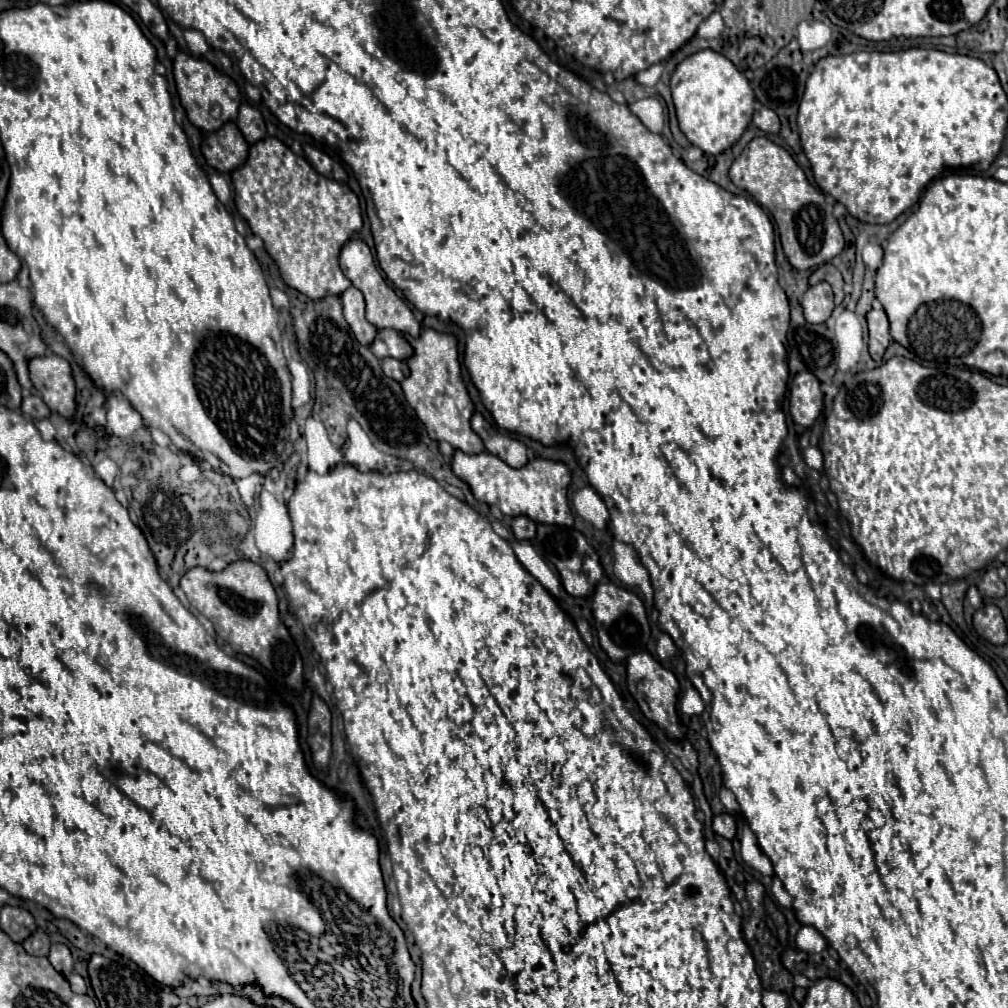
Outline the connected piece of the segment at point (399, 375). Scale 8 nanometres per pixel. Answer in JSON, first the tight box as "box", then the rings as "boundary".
{"box":[381,358,409,382],"boundary":[[[385,358],[383,360],[383,364],[381,364],[381,368],[383,368],[383,372],[385,372],[385,376],[389,376],[389,378],[393,378],[393,380],[397,380],[397,382],[401,382],[409,372],[409,368],[407,368],[407,364],[405,362],[401,362],[401,360],[395,360],[395,358]]]}

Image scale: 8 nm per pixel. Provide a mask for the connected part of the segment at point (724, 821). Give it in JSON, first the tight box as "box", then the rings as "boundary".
{"box":[713,814,737,840],"boundary":[[[719,814],[713,818],[713,830],[727,840],[732,840],[736,836],[737,826],[733,816],[729,814]]]}

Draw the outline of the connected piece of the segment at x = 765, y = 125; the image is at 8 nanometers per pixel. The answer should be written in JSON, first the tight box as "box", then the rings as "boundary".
{"box":[753,106,781,134],"boundary":[[[765,106],[759,108],[759,110],[753,114],[753,124],[755,124],[757,128],[761,128],[763,132],[767,132],[767,134],[779,134],[779,128],[781,128],[777,114],[775,114],[771,108],[765,108]]]}

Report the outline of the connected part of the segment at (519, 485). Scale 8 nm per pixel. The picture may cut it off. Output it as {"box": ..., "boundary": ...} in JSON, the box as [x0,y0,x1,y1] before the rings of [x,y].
{"box":[453,450,575,526],"boundary":[[[461,450],[453,452],[453,472],[469,486],[471,494],[489,506],[499,506],[505,516],[519,516],[525,514],[533,522],[543,524],[561,524],[573,526],[575,518],[569,504],[569,484],[571,484],[571,470],[567,464],[557,460],[547,460],[535,456],[521,468],[511,468],[501,458],[481,452],[481,454],[465,454]]]}

